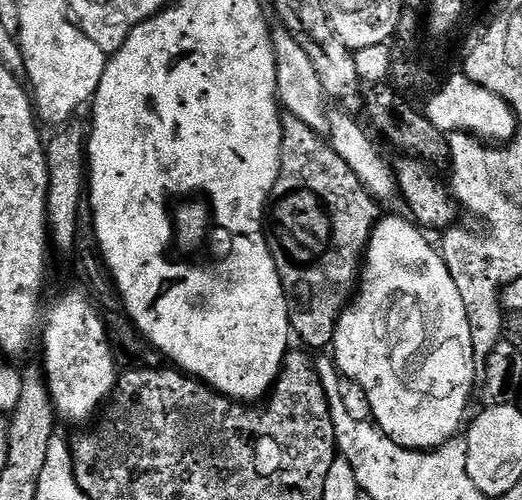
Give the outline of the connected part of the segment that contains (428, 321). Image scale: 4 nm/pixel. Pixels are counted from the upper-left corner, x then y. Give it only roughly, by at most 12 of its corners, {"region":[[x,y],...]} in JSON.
{"region":[[378,219],[331,355],[382,434],[466,423],[467,306],[412,219]]}

